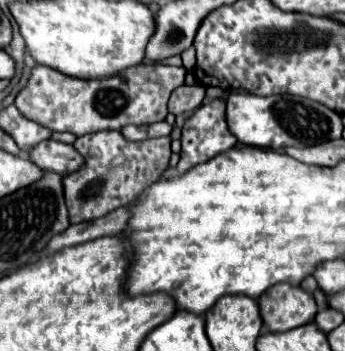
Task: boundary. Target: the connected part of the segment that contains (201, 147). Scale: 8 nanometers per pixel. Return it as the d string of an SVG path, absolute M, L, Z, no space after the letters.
M210 100L210 102L204 102L192 118L186 120L184 128L182 128L182 152L180 152L180 162L176 168L170 168L168 172L164 172L164 176L176 176L176 172L186 172L188 168L200 164L200 162L208 162L210 158L214 158L216 154L232 148L238 140L236 136L228 130L228 124L226 124L226 104L224 100Z

